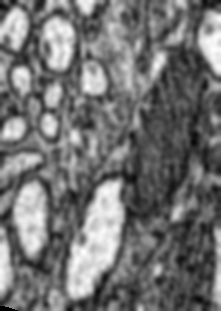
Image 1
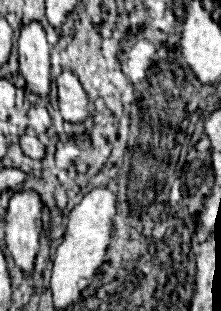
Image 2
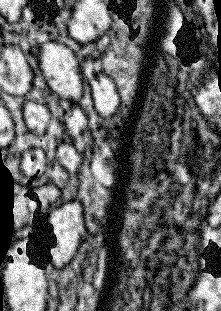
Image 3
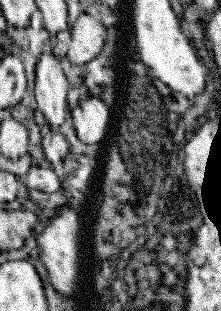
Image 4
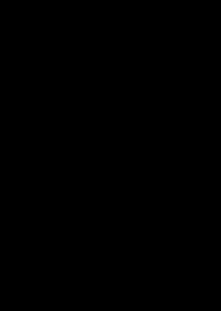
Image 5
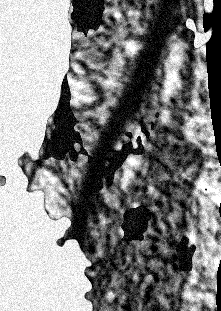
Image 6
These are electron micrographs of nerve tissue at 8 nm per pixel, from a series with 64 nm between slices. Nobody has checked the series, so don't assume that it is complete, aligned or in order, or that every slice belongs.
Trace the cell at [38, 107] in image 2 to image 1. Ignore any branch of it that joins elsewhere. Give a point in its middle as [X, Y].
[53, 94]

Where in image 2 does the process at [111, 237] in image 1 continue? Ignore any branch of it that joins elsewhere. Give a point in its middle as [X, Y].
[76, 260]

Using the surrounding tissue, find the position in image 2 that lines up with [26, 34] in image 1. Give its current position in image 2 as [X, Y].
[9, 49]

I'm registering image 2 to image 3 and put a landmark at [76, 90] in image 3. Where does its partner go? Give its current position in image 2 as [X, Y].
[43, 80]

